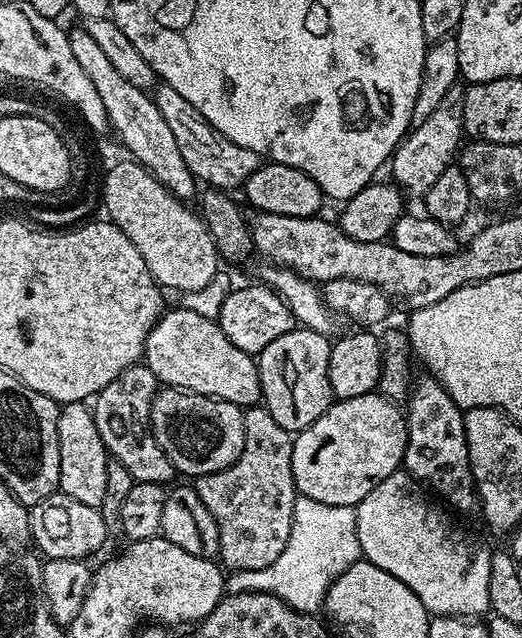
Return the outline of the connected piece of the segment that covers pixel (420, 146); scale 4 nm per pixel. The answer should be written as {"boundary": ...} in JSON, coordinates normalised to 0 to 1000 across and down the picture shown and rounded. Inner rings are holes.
{"boundary":[[[881,130],[868,132],[856,147],[849,147],[849,160],[833,172],[826,172],[818,191],[791,194],[787,205],[776,218],[762,226],[749,246],[749,263],[753,257],[755,287],[799,310],[826,295],[828,287],[849,273],[868,255],[868,243],[885,230],[891,193],[887,191],[887,154],[891,138]],[[883,226],[883,227],[881,227]]]}

